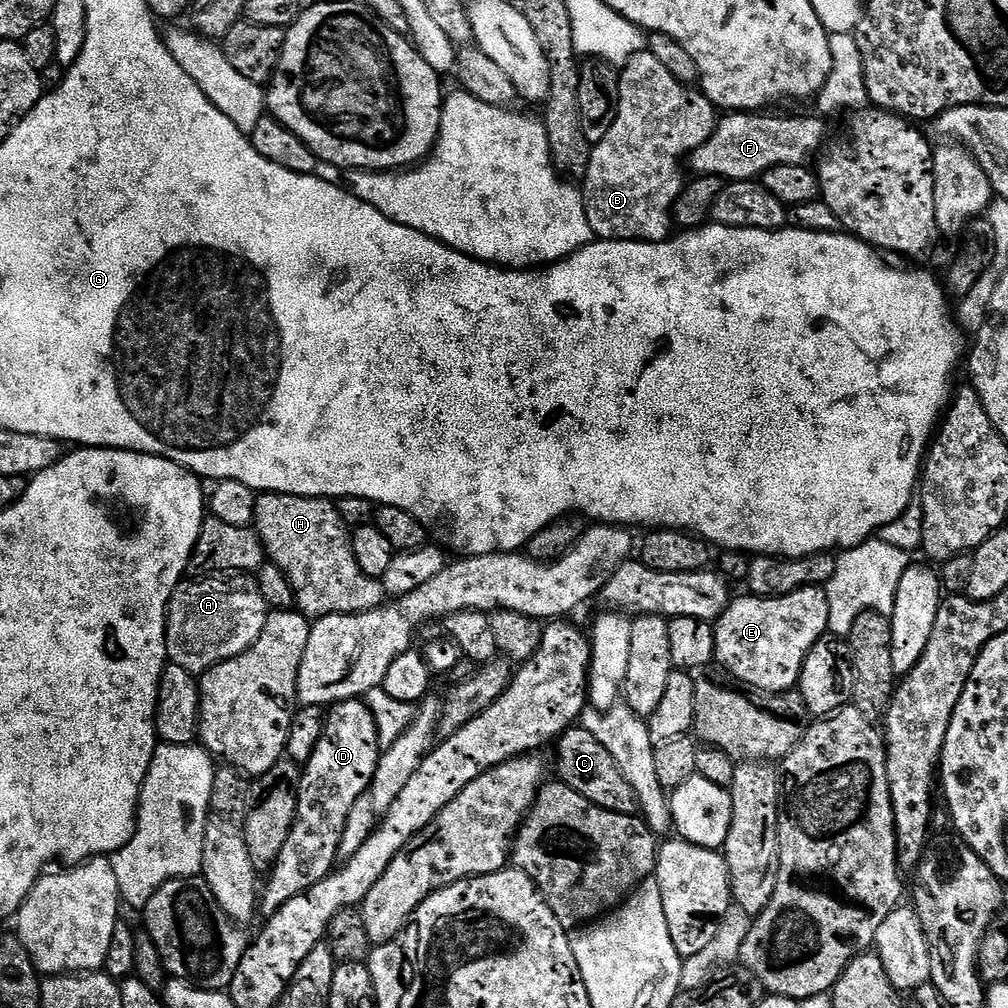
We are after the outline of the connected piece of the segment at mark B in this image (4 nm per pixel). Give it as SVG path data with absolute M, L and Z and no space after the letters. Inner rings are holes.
M646 50L639 52L636 56L631 56L628 59L628 63L619 69L618 75L620 77L620 85L618 86L618 110L614 118L614 126L610 126L610 131L606 133L606 138L602 138L602 142L592 145L590 166L586 170L582 181L586 218L592 227L593 237L601 240L642 240L645 242L667 240L674 228L672 208L676 205L680 191L684 189L686 183L686 175L684 176L683 170L680 169L680 163L683 160L685 163L691 157L692 152L698 150L698 146L702 146L702 142L706 142L706 138L710 138L710 134L714 134L718 123L718 109L715 104L711 104L704 97L704 93L700 91L699 87L678 82L678 78L674 78L674 74L670 74L670 70L666 70L666 66L662 66L662 62L658 62L658 58L654 58L654 54L650 54Z

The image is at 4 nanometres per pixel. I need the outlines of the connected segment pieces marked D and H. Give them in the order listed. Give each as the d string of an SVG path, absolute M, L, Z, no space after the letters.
M363 699L339 700L327 709L324 721L324 733L318 738L318 746L314 746L314 754L302 765L300 785L296 788L296 817L290 826L285 845L278 854L275 864L267 873L268 885L263 885L262 895L258 900L261 913L271 914L279 910L290 898L310 890L322 878L334 871L340 854L340 839L346 826L346 817L358 798L362 798L372 787L372 779L378 770L381 748L379 746L378 726L375 725L374 714Z
M265 492L256 497L254 531L264 544L264 555L286 574L296 595L296 608L309 618L358 614L385 603L384 585L377 577L367 576L354 558L348 525L342 522L340 509L323 496L295 496L285 492Z

